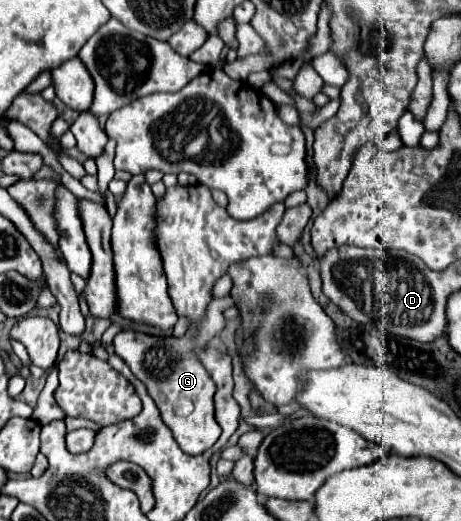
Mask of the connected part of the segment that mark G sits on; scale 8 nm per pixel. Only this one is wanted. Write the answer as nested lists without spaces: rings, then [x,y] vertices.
[[[229,295],[223,299],[213,299],[205,309],[205,317],[183,337],[157,337],[143,331],[127,329],[117,333],[113,339],[115,353],[131,367],[133,375],[143,381],[147,393],[161,413],[161,419],[171,429],[179,447],[189,455],[201,455],[203,451],[213,447],[213,443],[217,443],[221,435],[221,427],[213,417],[213,395],[217,391],[217,385],[199,361],[197,349],[205,347],[209,339],[223,329],[225,307],[233,307],[233,299]]]

